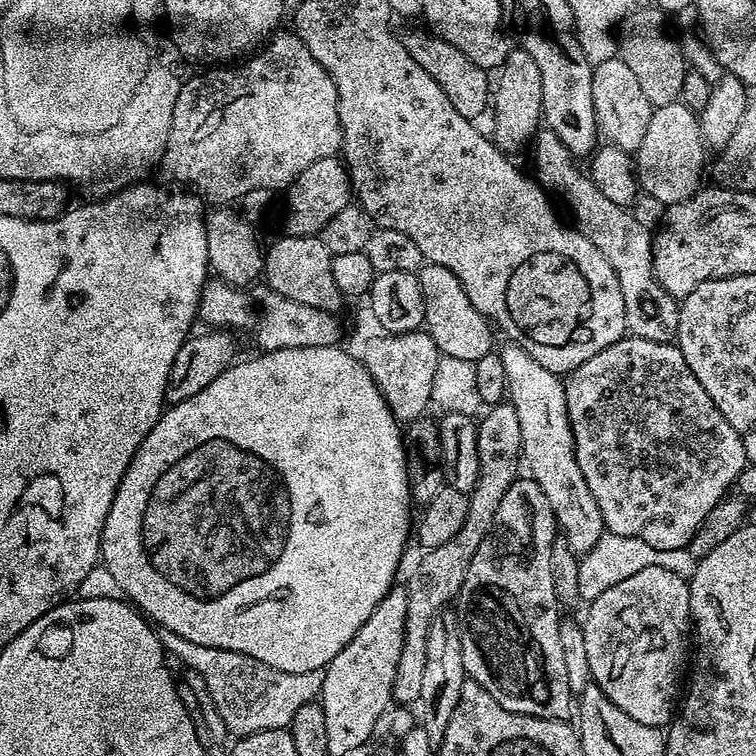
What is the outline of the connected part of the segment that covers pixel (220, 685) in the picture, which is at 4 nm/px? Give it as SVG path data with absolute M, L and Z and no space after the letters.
M161 629L158 635L160 644L169 655L174 658L176 656L183 667L204 677L212 703L219 710L227 733L233 737L249 736L268 729L288 728L299 707L319 697L324 681L323 669L291 674L289 671L276 670L249 655L238 654L237 651L190 642L173 631Z

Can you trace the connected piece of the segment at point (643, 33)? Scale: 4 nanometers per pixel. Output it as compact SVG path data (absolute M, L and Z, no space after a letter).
M655 6L629 11L618 29L618 59L630 66L638 77L646 98L653 108L675 104L684 92L686 61L680 49L679 39L668 29L669 17Z

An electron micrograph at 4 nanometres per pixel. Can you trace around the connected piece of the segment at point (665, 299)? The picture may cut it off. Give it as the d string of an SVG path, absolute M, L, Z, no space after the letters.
M537 131L535 144L536 149L532 152L532 160L536 163L535 179L557 197L564 196L565 202L572 207L571 219L576 231L602 250L602 258L606 258L606 262L614 266L614 274L618 274L618 286L622 286L622 302L626 306L627 331L650 342L673 343L678 334L680 305L677 297L670 295L656 277L652 261L653 233L637 221L632 210L605 198L602 190L594 186L591 175L584 173L583 176L576 169L577 159L566 150L566 146L562 146L562 138L558 138L558 134Z

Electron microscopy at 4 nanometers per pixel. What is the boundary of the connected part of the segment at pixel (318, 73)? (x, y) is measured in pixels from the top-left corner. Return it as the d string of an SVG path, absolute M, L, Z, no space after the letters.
M295 31L279 32L264 44L269 43L257 56L249 58L248 64L189 75L178 94L178 102L174 102L170 134L158 168L170 179L189 184L212 206L228 206L233 203L231 200L243 201L244 196L258 187L287 189L306 166L318 158L337 155L343 149L344 135L338 118L338 90L334 78L330 78L314 54L310 54Z

